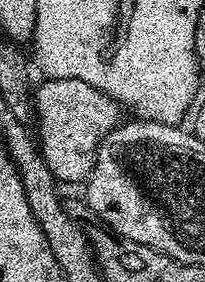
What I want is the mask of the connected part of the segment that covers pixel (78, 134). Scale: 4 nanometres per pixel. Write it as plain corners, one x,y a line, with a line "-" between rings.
81,79
44,80
44,85
34,90
35,116
39,133
37,144
43,154
49,171
53,171
55,180
82,182
91,172
95,160
95,147
103,141
109,131
120,124
121,106
109,95
89,87
89,83
81,83

